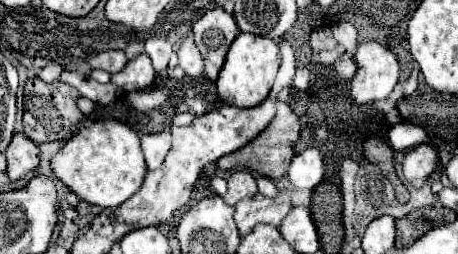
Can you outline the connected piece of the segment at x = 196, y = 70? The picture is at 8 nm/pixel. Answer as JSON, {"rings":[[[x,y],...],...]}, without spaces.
{"rings":[[[191,34],[181,42],[177,56],[179,56],[179,66],[185,70],[185,74],[189,74],[193,78],[203,76],[203,56],[199,54]]]}

